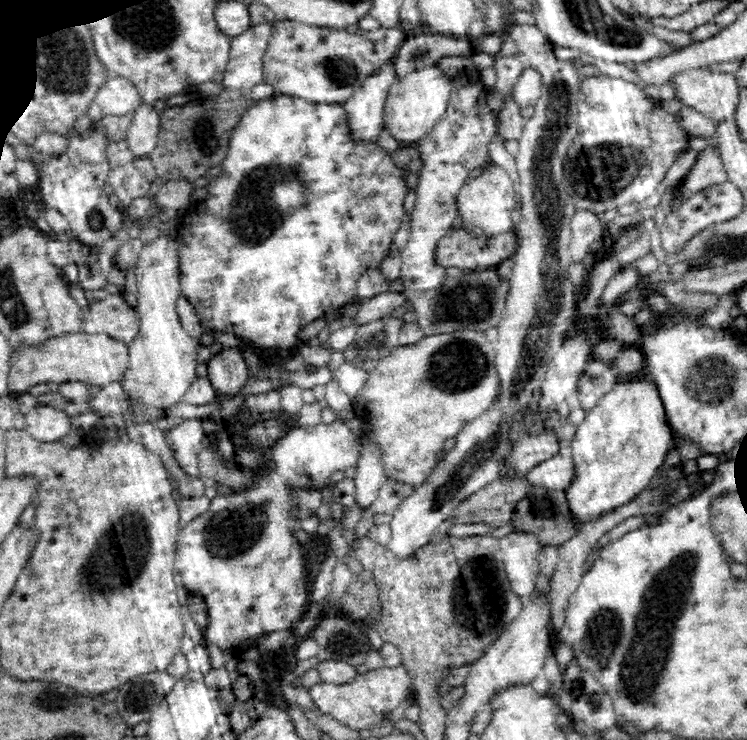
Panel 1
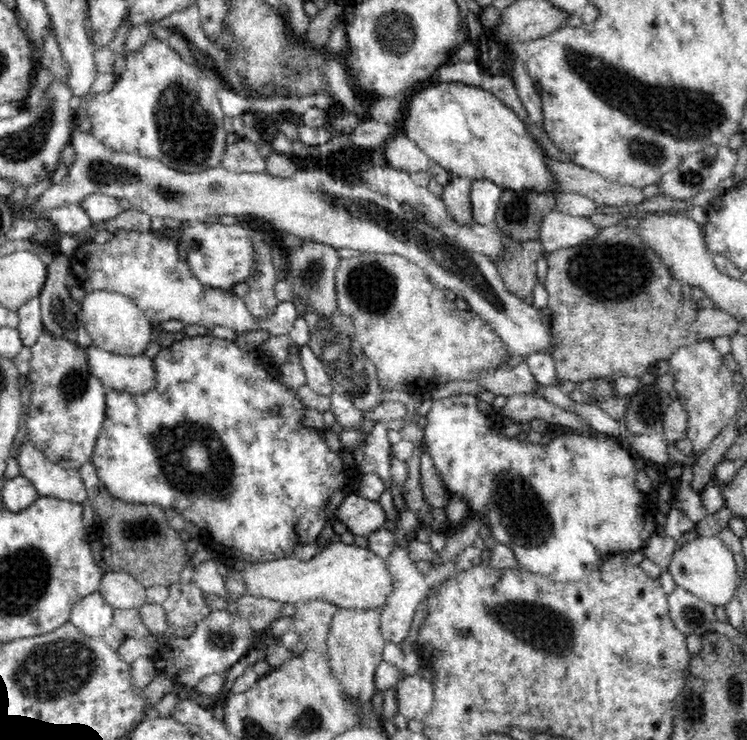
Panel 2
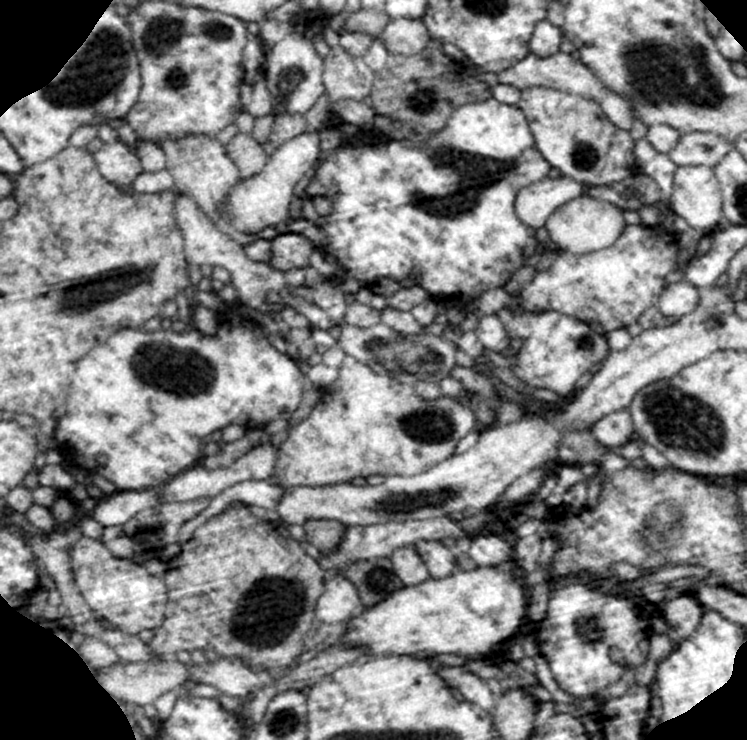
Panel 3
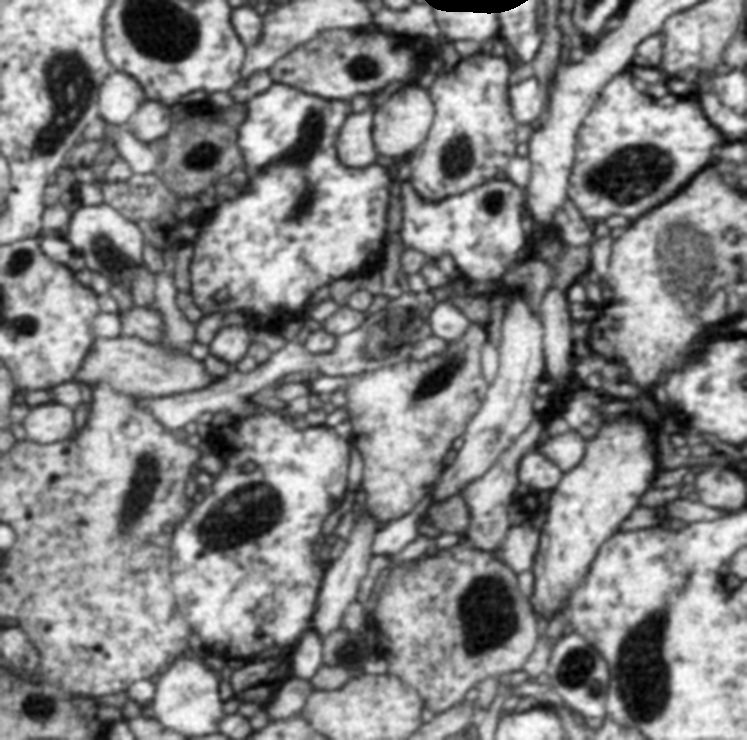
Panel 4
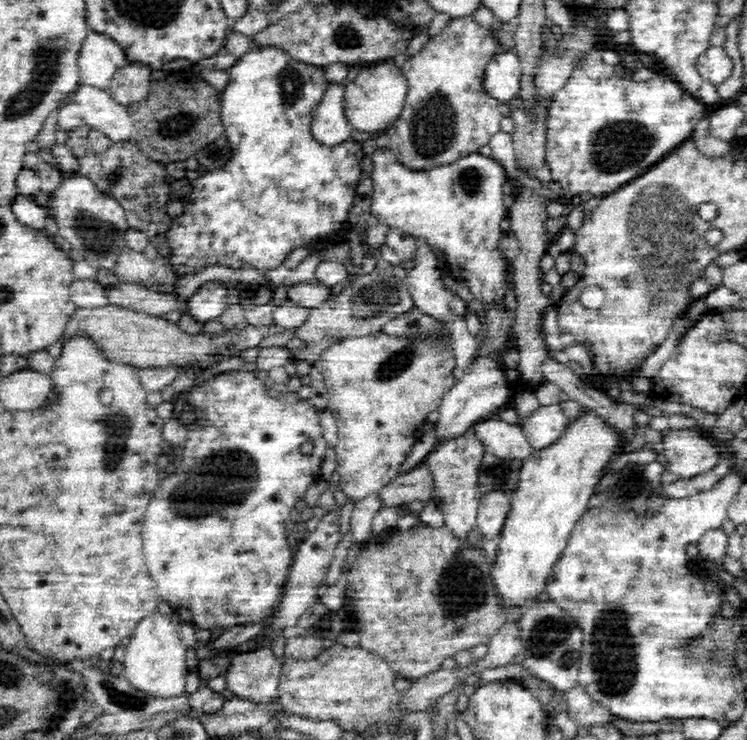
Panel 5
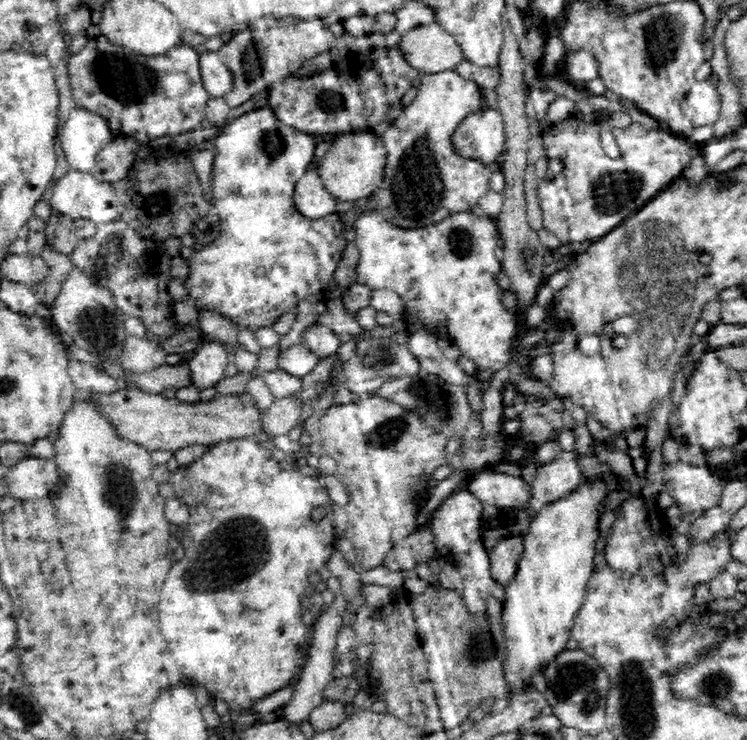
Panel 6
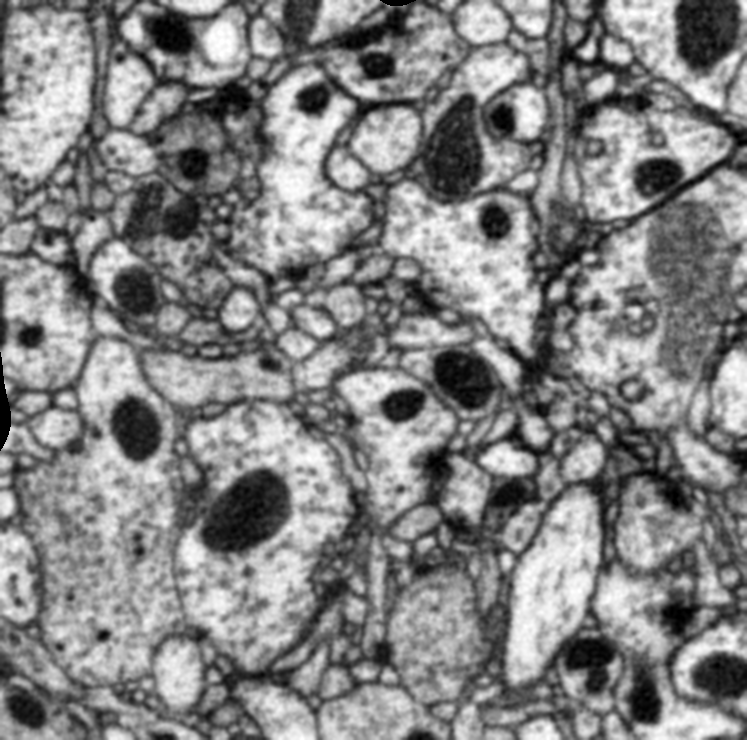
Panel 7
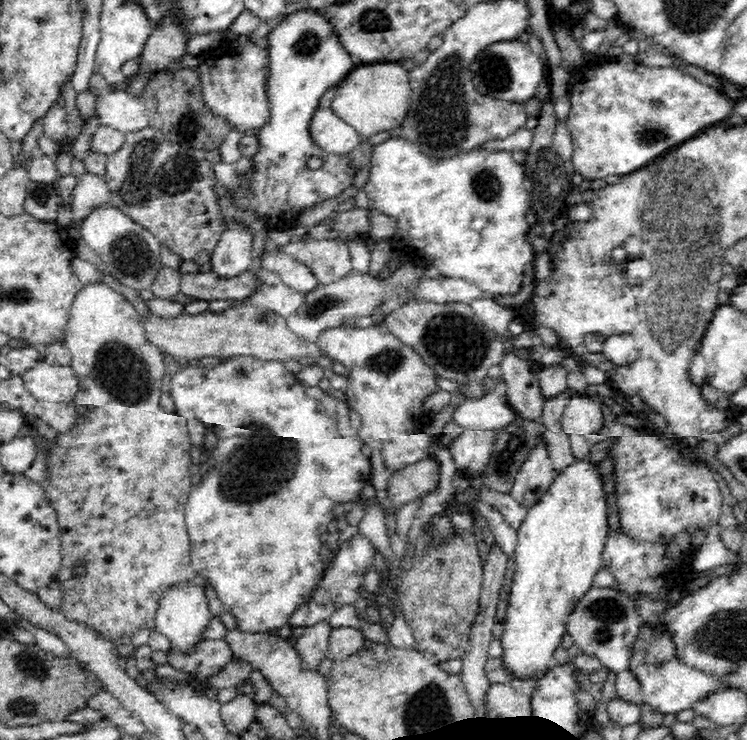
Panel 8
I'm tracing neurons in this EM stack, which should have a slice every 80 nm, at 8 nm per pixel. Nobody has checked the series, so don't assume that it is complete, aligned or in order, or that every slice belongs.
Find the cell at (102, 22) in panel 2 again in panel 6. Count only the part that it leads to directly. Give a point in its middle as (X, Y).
(701, 107)

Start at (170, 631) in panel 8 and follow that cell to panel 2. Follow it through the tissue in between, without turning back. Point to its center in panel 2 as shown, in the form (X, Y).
(706, 566)

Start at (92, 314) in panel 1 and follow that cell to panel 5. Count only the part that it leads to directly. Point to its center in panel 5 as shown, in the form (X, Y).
(137, 298)

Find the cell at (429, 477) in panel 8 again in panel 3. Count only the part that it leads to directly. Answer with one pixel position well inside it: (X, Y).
(325, 535)

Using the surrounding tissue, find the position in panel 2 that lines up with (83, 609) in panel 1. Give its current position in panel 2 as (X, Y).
(602, 669)

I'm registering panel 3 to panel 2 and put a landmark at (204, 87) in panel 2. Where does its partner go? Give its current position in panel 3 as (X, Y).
(692, 456)

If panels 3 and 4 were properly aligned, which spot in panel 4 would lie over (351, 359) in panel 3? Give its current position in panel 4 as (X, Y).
(350, 379)

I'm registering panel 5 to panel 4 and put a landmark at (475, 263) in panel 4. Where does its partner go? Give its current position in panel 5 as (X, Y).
(451, 234)

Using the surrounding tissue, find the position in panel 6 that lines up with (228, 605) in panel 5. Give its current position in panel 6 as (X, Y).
(248, 677)

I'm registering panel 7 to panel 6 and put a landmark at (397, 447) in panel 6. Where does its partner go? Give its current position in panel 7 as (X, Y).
(419, 416)

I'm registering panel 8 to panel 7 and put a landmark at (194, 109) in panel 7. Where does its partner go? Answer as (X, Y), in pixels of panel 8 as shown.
(185, 64)

